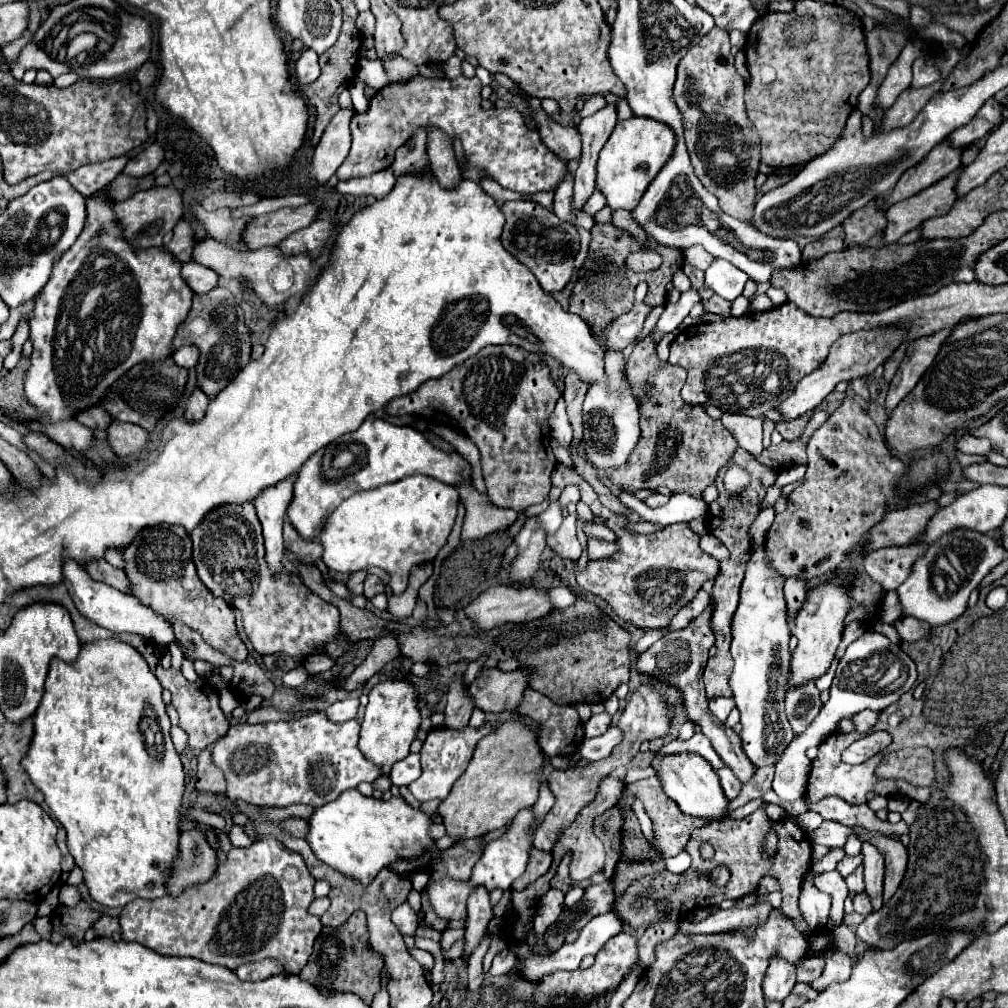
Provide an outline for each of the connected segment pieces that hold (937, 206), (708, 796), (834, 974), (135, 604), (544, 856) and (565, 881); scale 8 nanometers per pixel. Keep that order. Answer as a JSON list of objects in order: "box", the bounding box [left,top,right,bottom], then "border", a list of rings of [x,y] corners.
[{"box":[882,172,956,244],"border":[[[956,172],[948,178],[942,178],[934,186],[906,198],[898,204],[892,204],[886,212],[886,230],[882,232],[884,244],[894,244],[902,234],[914,230],[924,220],[934,216],[946,216],[956,202]]]},{"box":[650,752,728,820],"border":[[[656,752],[650,766],[656,770],[658,780],[662,782],[662,790],[666,792],[666,796],[670,796],[684,814],[696,814],[700,818],[710,818],[710,820],[718,820],[724,816],[728,800],[726,800],[722,786],[718,782],[718,774],[700,754],[676,752],[676,754],[660,756]]]},{"box":[809,950,852,990],"border":[[[828,950],[826,954],[824,954],[824,958],[826,958],[826,970],[824,970],[824,974],[818,978],[818,980],[814,980],[809,983],[810,986],[814,990],[824,990],[828,984],[832,984],[832,982],[844,982],[844,980],[848,980],[848,976],[850,976],[850,970],[852,970],[852,960],[850,960],[850,956],[846,956],[844,952],[840,952],[840,950]]]},{"box":[64,560,186,656],"border":[[[66,560],[66,564],[64,564],[64,586],[68,588],[68,592],[70,592],[76,608],[78,608],[78,612],[84,618],[92,620],[94,624],[98,624],[102,628],[108,628],[112,632],[138,634],[138,636],[142,636],[146,640],[154,640],[160,646],[176,644],[184,652],[184,656],[186,656],[184,646],[176,638],[176,634],[174,634],[174,630],[172,630],[172,626],[170,626],[170,622],[166,618],[160,618],[160,614],[156,614],[154,610],[150,610],[148,606],[144,606],[138,598],[134,598],[130,594],[122,594],[116,588],[106,586],[102,582],[90,580],[88,574],[86,574],[86,570],[80,564],[72,562],[72,560]]]},{"box":[512,850,552,890],"border":[[[530,850],[530,862],[526,872],[518,878],[518,882],[514,882],[512,890],[524,890],[528,884],[532,884],[536,878],[540,878],[542,874],[546,874],[546,870],[552,864],[552,854],[550,852],[542,852],[542,850]]]},{"box":[550,858,572,892],"border":[[[568,858],[562,860],[562,864],[558,866],[556,876],[550,880],[550,884],[552,884],[552,888],[558,888],[558,890],[562,890],[562,892],[568,892],[568,888],[572,886],[572,880],[570,880],[570,876],[568,876]]]}]

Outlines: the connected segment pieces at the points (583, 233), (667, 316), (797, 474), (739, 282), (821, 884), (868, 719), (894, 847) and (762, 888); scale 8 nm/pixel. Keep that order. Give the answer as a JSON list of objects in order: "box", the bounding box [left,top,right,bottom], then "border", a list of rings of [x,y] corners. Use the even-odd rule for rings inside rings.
[{"box":[576,228,590,268],"border":[[[578,228],[580,232],[580,252],[576,256],[576,268],[580,268],[588,256],[588,246],[590,246],[590,232],[584,228]]]},{"box":[650,288,700,344],"border":[[[690,288],[686,292],[682,292],[680,300],[676,304],[666,304],[666,310],[662,312],[662,316],[658,318],[656,326],[652,328],[650,336],[652,336],[652,342],[658,344],[666,334],[674,332],[678,328],[678,324],[688,316],[688,312],[692,310],[692,306],[696,302],[700,302],[700,294],[696,288]]]},{"box":[776,464,806,486],"border":[[[800,464],[800,466],[792,466],[792,468],[786,468],[786,470],[782,470],[782,472],[778,474],[776,484],[778,484],[778,486],[786,486],[786,484],[790,484],[790,482],[802,480],[804,474],[806,474],[806,466],[804,466],[804,464]]]},{"box":[704,258,746,300],"border":[[[716,258],[712,264],[710,264],[710,270],[706,270],[706,280],[704,280],[704,286],[714,290],[718,296],[726,298],[726,300],[734,300],[742,294],[742,288],[746,284],[746,274],[736,268],[734,264],[726,262],[726,260],[720,260]]]},{"box":[816,870,848,930],"border":[[[832,870],[832,872],[824,872],[816,876],[816,888],[830,894],[832,896],[832,903],[830,908],[830,916],[828,916],[828,928],[834,930],[838,924],[842,924],[844,918],[844,900],[848,896],[848,886],[844,882],[844,878]]]},{"box":[852,710,880,732],"border":[[[864,710],[860,714],[856,714],[852,720],[856,724],[856,732],[870,732],[872,726],[878,722],[878,714],[880,712],[874,712],[874,710]]]},{"box":[858,830,908,900],"border":[[[864,830],[864,832],[858,834],[858,836],[862,838],[862,842],[868,840],[868,842],[872,842],[872,844],[878,844],[878,848],[882,850],[882,854],[884,854],[884,858],[886,858],[884,900],[888,900],[888,898],[896,892],[896,888],[898,888],[898,884],[900,884],[900,880],[902,880],[902,876],[904,876],[906,860],[908,860],[906,848],[904,848],[904,844],[900,844],[898,840],[886,838],[886,836],[882,836],[880,832],[868,832],[868,830]]]},{"box":[756,876,780,896],"border":[[[770,876],[762,878],[760,886],[756,888],[758,896],[762,896],[762,894],[768,894],[768,892],[778,892],[778,890],[780,890],[780,886],[778,886],[778,880],[776,880],[776,878],[770,878]]]}]

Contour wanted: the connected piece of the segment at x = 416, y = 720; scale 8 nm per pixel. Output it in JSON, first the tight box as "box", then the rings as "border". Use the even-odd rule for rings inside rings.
{"box":[360,680,420,774],"border":[[[386,680],[376,684],[368,694],[366,716],[360,730],[360,752],[372,760],[374,764],[382,766],[384,774],[390,774],[390,768],[396,760],[402,760],[410,754],[410,742],[416,738],[420,726],[420,708],[418,708],[420,694],[416,686],[408,680]]]}

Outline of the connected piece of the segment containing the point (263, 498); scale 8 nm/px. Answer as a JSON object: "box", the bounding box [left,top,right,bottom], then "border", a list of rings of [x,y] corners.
{"box":[256,476,296,574],"border":[[[290,476],[276,486],[266,488],[256,500],[256,512],[258,520],[262,524],[264,534],[264,548],[266,548],[266,564],[270,566],[272,574],[282,572],[282,554],[284,554],[284,542],[282,542],[282,524],[286,516],[286,508],[292,500],[292,486],[296,476]]]}

